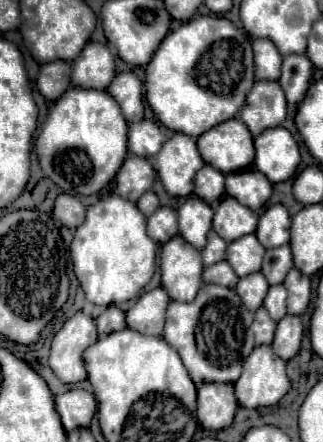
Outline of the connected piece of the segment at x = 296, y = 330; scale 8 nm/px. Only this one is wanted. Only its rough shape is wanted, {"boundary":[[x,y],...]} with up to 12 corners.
{"boundary":[[299,316],[277,322],[275,354],[287,362],[299,352],[303,324]]}

